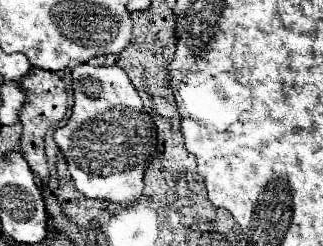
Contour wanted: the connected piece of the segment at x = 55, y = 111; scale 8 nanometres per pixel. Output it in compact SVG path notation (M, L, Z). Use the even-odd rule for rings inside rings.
M30 68L32 72L28 72L26 76L22 76L20 86L24 88L26 100L22 104L20 114L20 122L24 126L22 132L22 150L24 150L24 158L30 164L34 176L38 178L40 184L46 184L50 178L48 172L48 162L46 162L46 154L44 154L44 134L50 126L54 126L56 122L60 122L66 116L66 106L68 106L68 94L66 94L66 86L62 82L60 76L56 76L54 72L46 72L42 68Z

